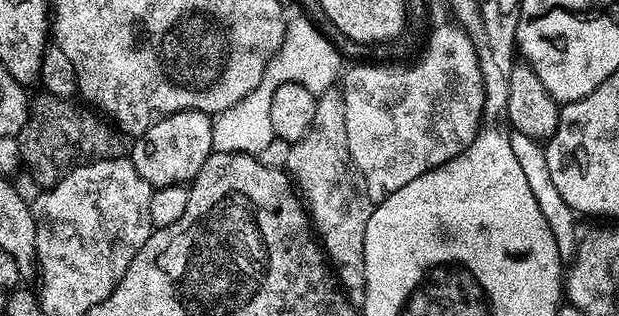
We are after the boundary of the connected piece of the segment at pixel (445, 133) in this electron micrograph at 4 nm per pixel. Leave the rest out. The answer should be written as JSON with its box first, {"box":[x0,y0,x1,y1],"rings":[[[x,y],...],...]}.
{"box":[341,21,483,204],"rings":[[[451,21],[441,24],[432,35],[430,32],[426,36],[426,43],[423,44],[422,50],[418,52],[414,61],[392,62],[390,65],[386,62],[363,61],[358,65],[348,66],[341,79],[341,90],[345,101],[345,133],[349,137],[349,153],[355,168],[363,175],[372,204],[380,203],[385,197],[397,193],[397,189],[409,185],[413,177],[421,177],[429,173],[429,169],[437,169],[437,165],[445,165],[445,161],[457,157],[457,153],[461,153],[471,144],[483,121],[481,65],[477,65],[477,53],[473,49],[473,41],[469,41],[462,27]]]}

